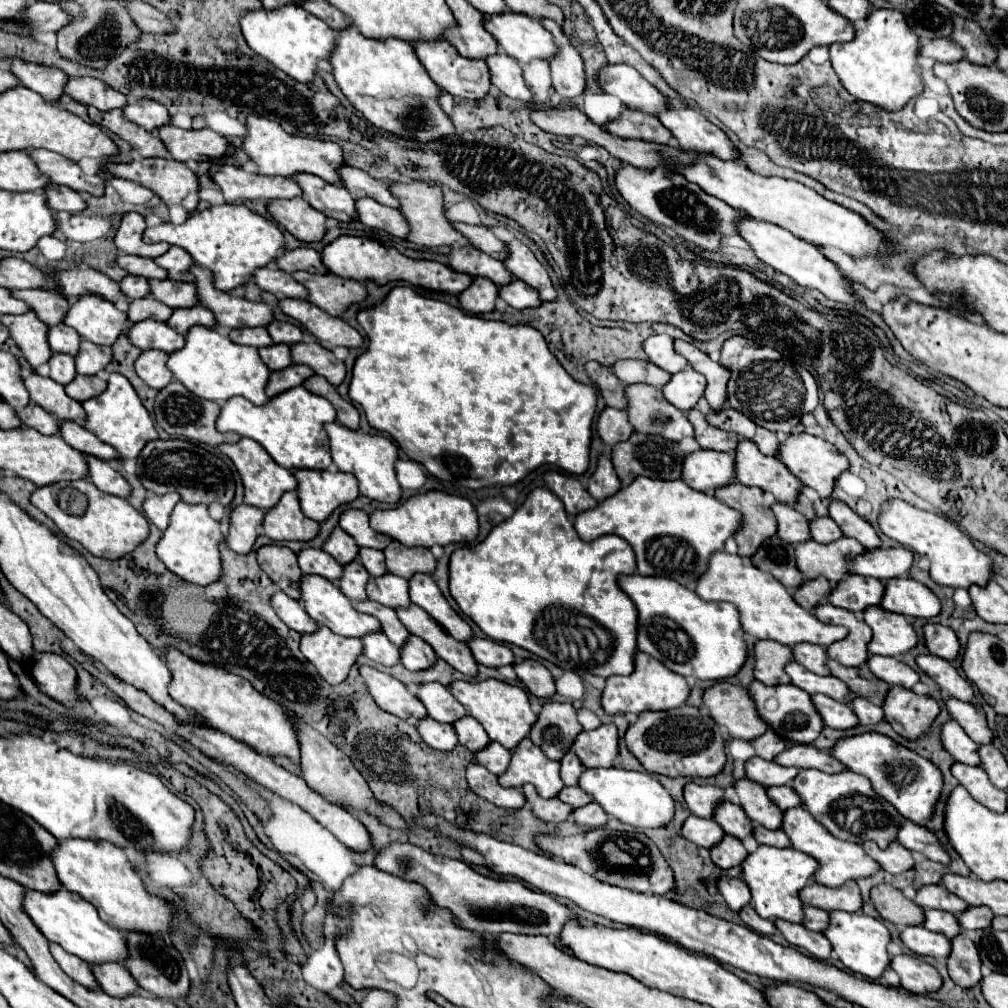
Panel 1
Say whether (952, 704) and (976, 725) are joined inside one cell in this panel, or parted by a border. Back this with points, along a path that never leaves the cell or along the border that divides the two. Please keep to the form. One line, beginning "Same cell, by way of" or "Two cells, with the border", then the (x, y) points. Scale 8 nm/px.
Same cell, by way of (966, 712)

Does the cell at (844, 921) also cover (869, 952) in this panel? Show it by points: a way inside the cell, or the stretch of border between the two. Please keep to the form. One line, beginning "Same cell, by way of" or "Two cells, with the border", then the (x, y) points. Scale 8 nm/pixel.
Same cell, by way of (856, 938)

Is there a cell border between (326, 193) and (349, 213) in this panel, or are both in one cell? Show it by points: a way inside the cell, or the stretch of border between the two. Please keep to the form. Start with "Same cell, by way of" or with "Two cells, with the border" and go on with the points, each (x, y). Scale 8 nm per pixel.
Same cell, by way of (349, 211)

